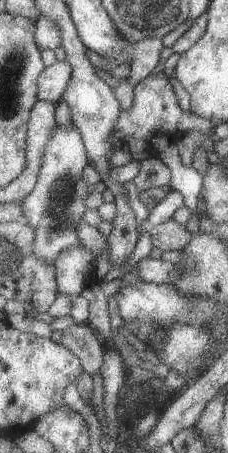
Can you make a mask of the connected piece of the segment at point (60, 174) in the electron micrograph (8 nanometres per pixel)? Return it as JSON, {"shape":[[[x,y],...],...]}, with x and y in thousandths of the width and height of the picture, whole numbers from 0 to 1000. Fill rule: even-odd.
{"shape":[[[320,267],[311,276],[254,278],[197,329],[158,415],[101,442],[101,472],[110,490],[158,510],[154,563],[237,585],[263,556],[360,541],[346,486],[377,464],[364,442],[386,430],[390,404],[342,384],[360,384],[373,362],[395,362],[395,349],[351,285]]]}

